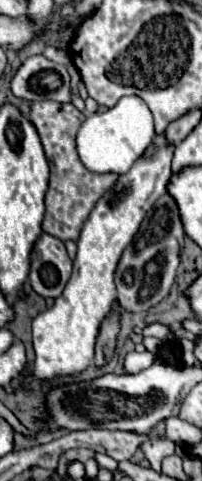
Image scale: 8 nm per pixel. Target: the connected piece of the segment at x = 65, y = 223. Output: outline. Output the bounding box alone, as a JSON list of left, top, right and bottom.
[29,101,117,241]

